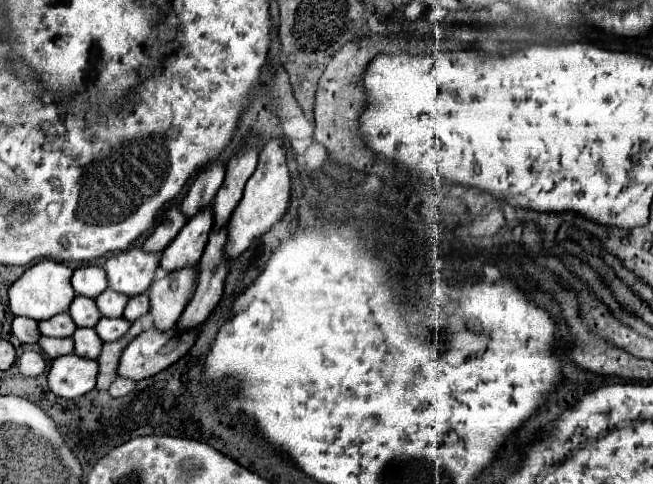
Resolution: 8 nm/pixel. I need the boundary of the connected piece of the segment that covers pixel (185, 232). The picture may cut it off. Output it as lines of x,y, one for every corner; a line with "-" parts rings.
204,207
194,217
190,217
184,229
176,235
176,239
162,251
160,259
162,269
174,271
180,269
182,265
196,265
208,241
212,225
214,225
212,207

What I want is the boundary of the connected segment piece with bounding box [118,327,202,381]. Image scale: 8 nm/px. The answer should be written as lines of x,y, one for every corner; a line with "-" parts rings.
202,327
180,333
180,345
170,353
162,353
162,345
176,335
176,329
172,329
172,331
148,329
146,333
140,333
124,349
122,361
118,367
118,375
140,381
140,379
148,379
148,377
160,373
162,369
170,367
172,363
176,363
180,357
184,357
188,353
188,349
194,345
200,329

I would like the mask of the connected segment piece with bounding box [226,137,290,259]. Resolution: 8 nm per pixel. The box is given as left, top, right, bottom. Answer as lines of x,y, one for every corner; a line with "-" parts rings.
272,137
260,151
258,167
254,175
248,179
244,187
244,197
240,199
238,207
230,217
226,255
230,259
242,255
254,239
262,237
266,231
272,229
272,225
276,225
284,217
288,205
290,205
290,169
286,163
286,149
282,145
282,139

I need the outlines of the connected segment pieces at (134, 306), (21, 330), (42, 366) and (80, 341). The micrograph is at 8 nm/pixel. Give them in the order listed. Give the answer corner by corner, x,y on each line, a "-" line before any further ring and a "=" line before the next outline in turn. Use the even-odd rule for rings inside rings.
142,293
138,297
132,297
124,309
124,317
130,321
136,321
138,317
146,315
150,311
150,297
148,293
=
14,317
12,321
12,333
26,345
34,345
40,339
40,331
38,331
38,321
30,319
30,317
=
24,351
16,359
16,365
20,367
20,373
26,377
38,377
40,373
46,371
46,359
36,351
=
76,329
72,339
74,339
74,355
88,359
96,359
104,345
104,341
96,335
94,329

